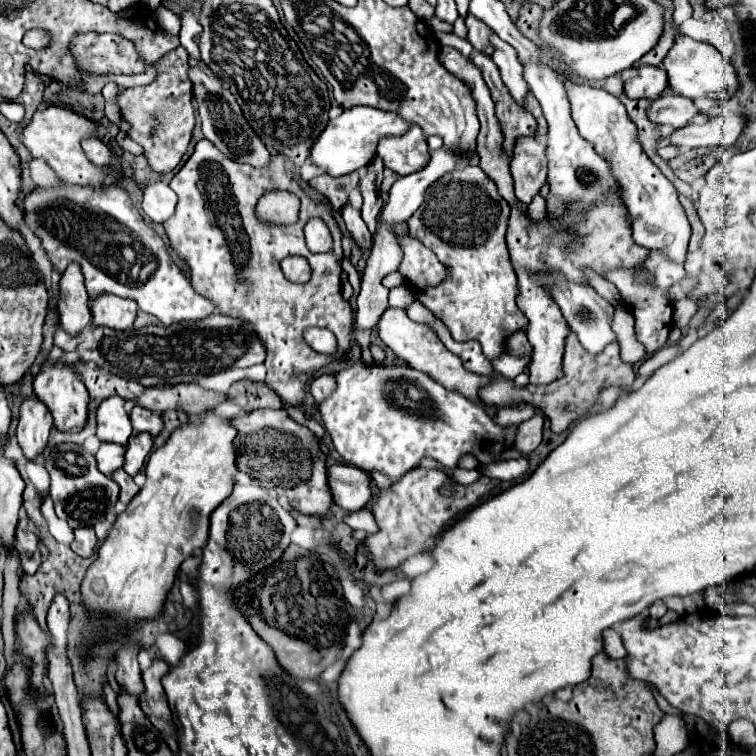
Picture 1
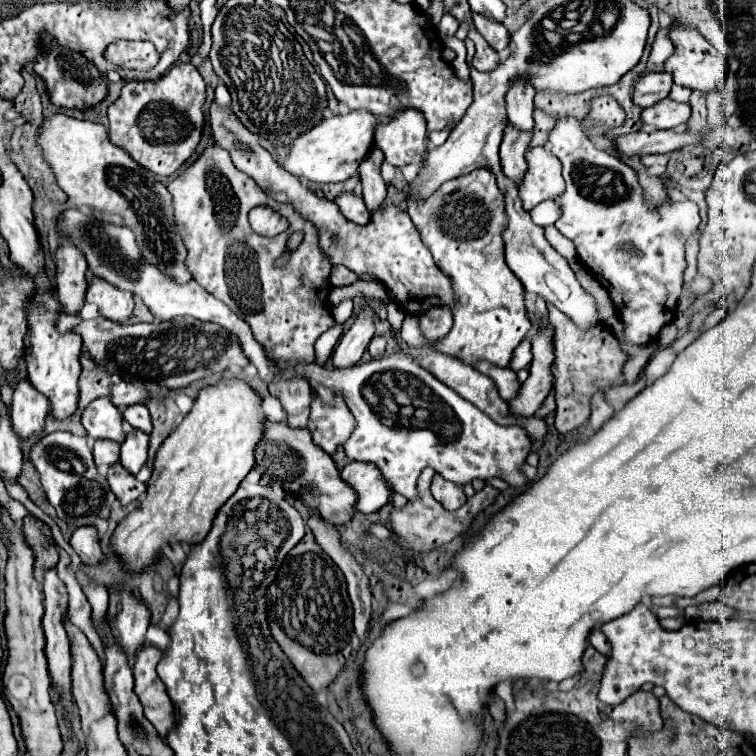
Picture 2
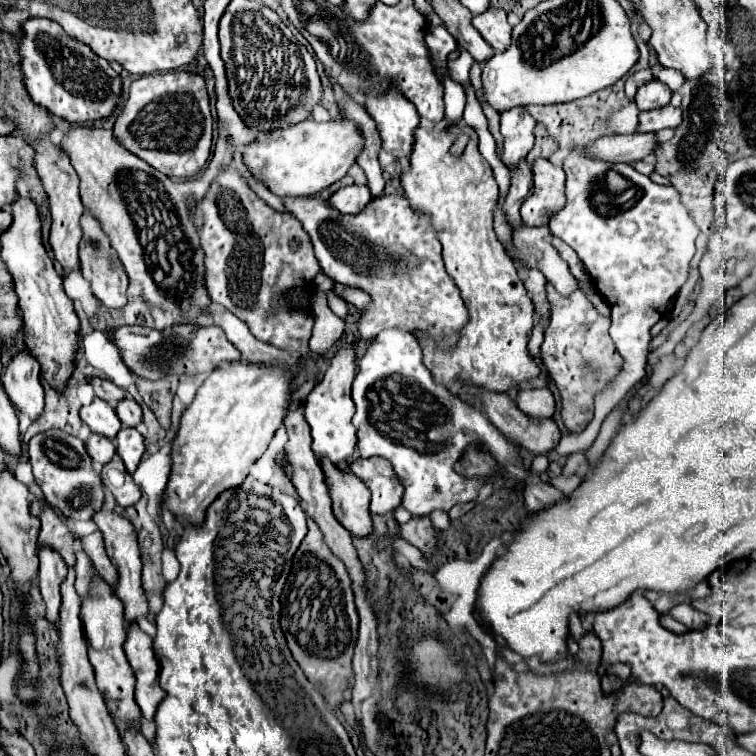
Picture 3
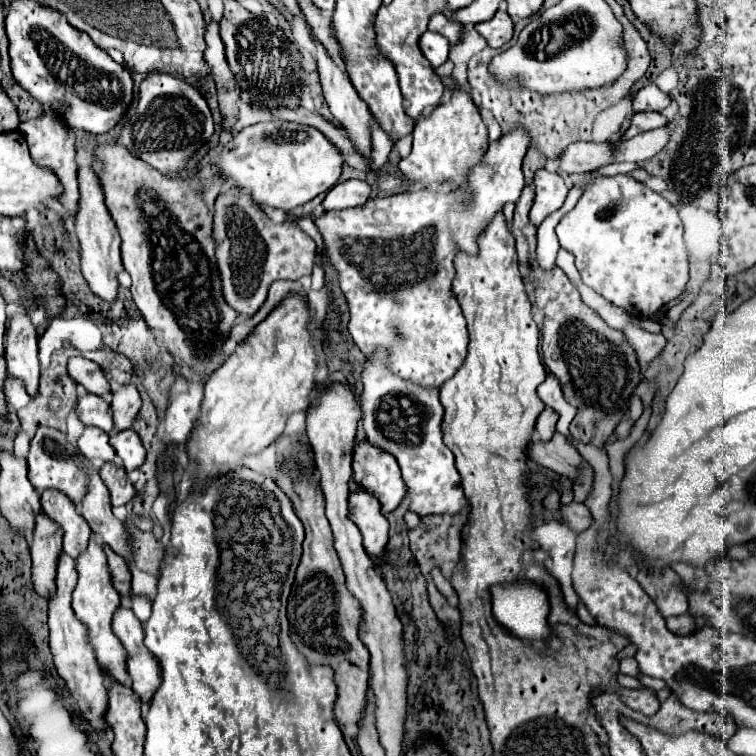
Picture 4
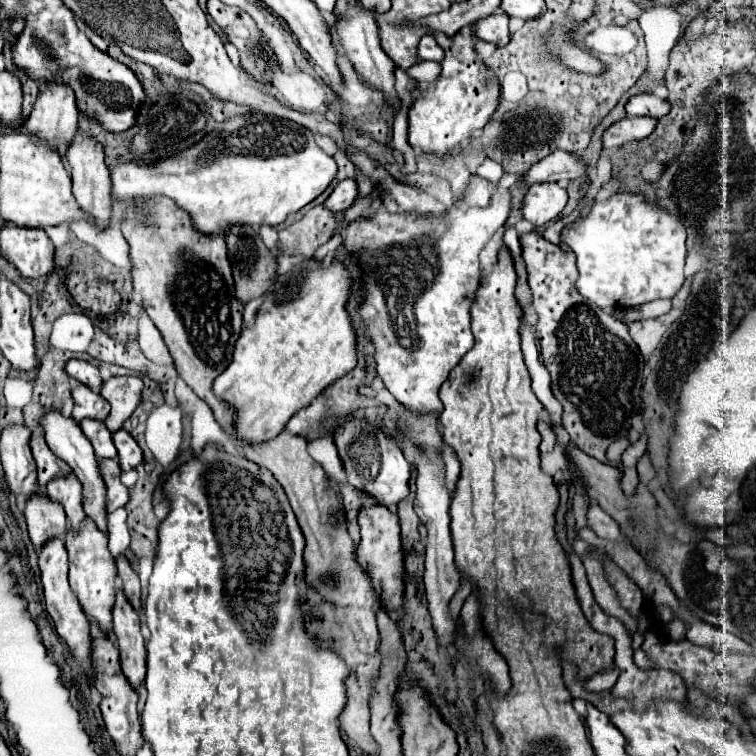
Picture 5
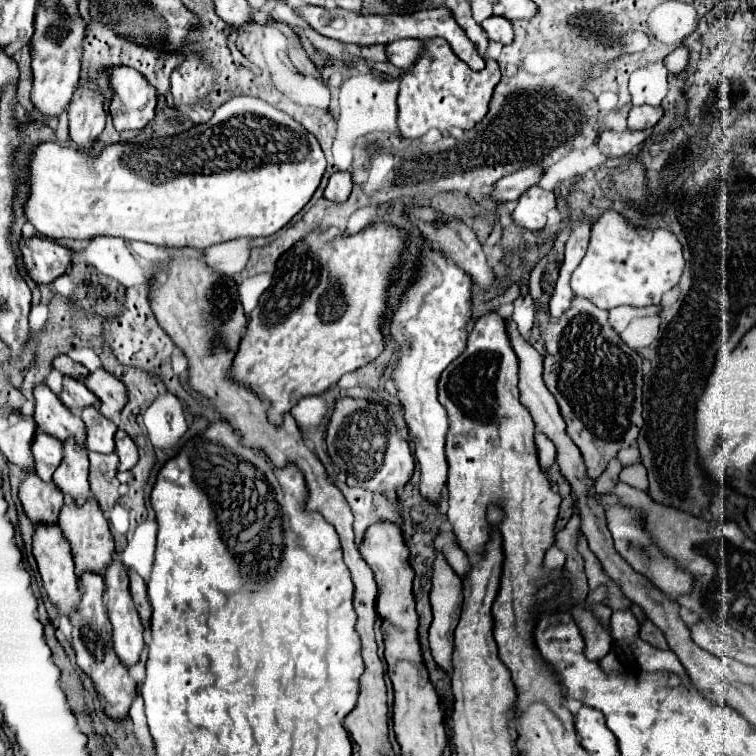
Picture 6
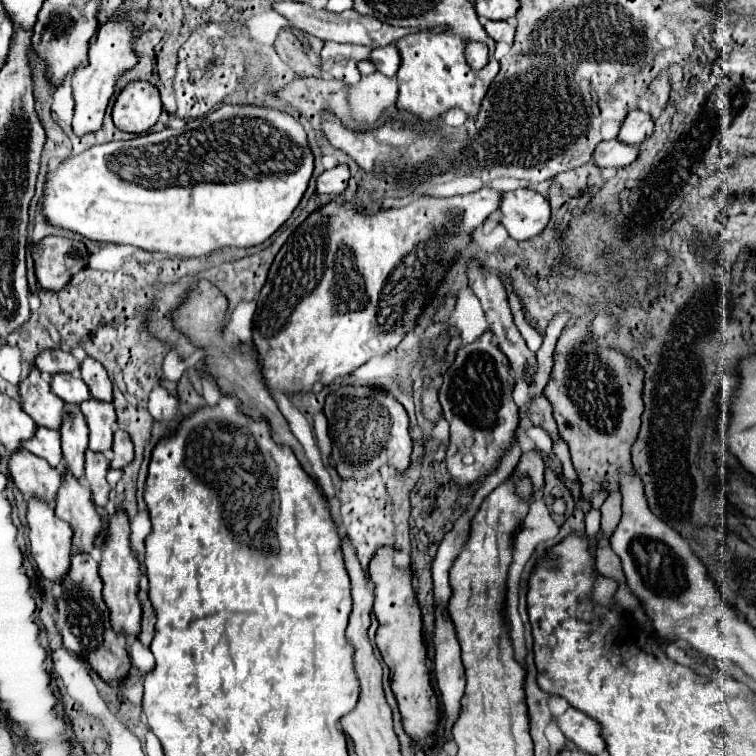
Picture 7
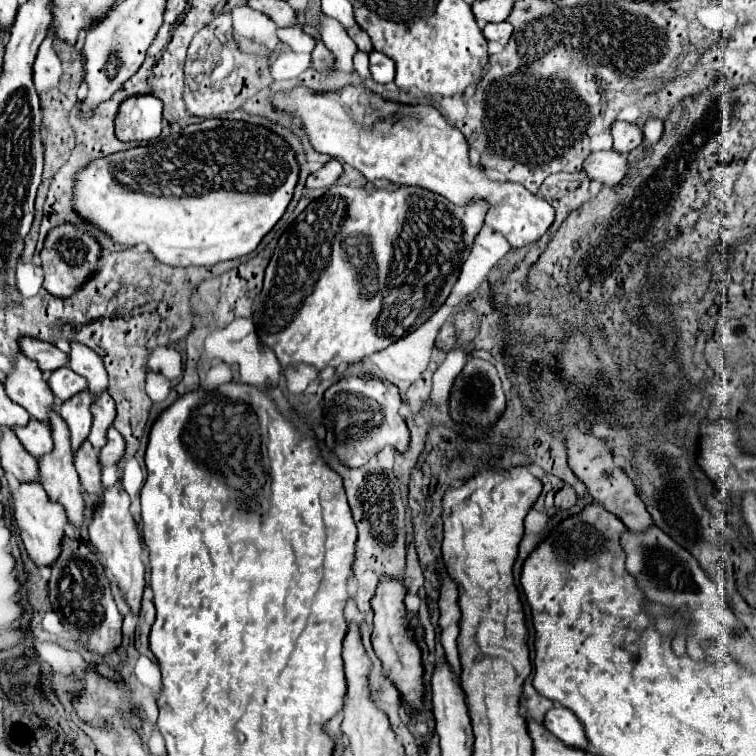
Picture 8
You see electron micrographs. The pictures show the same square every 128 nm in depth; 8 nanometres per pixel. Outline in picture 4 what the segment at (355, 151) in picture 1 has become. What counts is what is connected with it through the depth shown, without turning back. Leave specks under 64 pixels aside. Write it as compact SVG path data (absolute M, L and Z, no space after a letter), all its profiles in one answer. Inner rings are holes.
M260 122L236 132L228 144L220 144L210 152L202 160L200 172L208 170L212 164L218 164L226 178L252 194L256 204L294 210L338 182L344 158L340 150L312 126L296 122Z

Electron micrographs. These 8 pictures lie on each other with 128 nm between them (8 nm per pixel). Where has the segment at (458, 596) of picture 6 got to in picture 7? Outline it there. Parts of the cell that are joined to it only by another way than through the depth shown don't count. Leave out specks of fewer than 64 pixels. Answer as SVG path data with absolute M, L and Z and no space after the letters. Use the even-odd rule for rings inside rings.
M436 604L436 624L434 624L434 668L436 680L442 694L446 720L446 736L450 738L450 728L454 726L454 718L458 716L460 698L464 696L464 666L460 662L460 644L454 632L454 624L448 614L448 606Z

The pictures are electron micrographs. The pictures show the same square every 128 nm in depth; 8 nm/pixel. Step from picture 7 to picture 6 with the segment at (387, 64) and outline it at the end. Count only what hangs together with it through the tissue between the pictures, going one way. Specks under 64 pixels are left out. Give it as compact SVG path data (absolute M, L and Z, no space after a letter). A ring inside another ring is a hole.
M398 40L388 44L388 60L398 68L410 68L422 56L422 40Z

